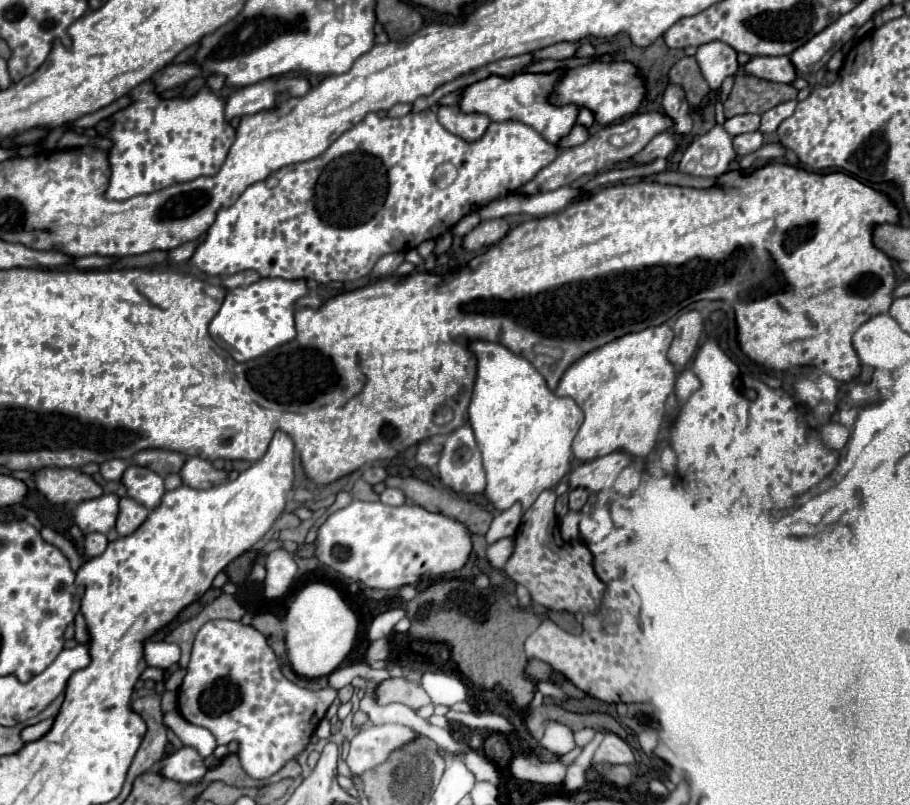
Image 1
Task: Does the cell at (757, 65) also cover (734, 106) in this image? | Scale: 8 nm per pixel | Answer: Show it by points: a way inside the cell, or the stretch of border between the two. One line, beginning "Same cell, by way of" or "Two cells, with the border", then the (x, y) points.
Two cells, with the border (744, 74), (748, 76), (755, 76), (756, 78), (761, 78), (772, 82), (791, 84)

